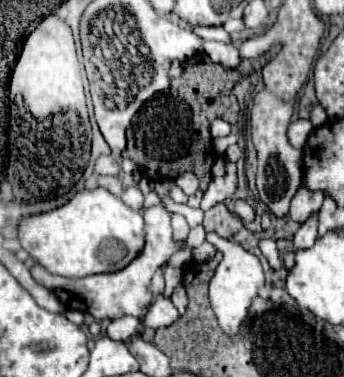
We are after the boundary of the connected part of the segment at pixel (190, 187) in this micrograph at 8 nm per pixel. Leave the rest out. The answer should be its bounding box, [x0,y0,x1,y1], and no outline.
[176,173,198,195]

